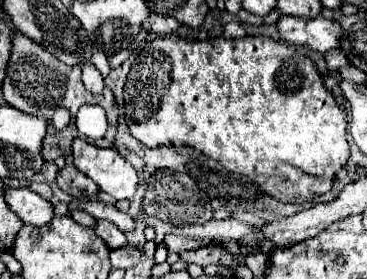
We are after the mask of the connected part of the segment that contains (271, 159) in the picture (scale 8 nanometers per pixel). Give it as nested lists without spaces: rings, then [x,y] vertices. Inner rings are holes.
[[[164,35],[164,37],[154,37],[150,43],[146,43],[142,47],[142,51],[138,53],[138,57],[134,59],[128,79],[126,79],[126,87],[124,87],[124,99],[126,99],[126,121],[128,121],[128,129],[130,133],[144,143],[150,149],[162,147],[162,145],[188,145],[194,147],[198,151],[202,151],[204,155],[220,161],[228,171],[246,175],[250,181],[258,183],[268,195],[284,201],[284,203],[304,203],[310,201],[318,195],[324,195],[330,191],[332,181],[334,181],[334,173],[338,169],[342,169],[350,157],[350,147],[346,141],[346,115],[344,111],[336,105],[334,97],[330,91],[324,89],[322,77],[316,71],[314,63],[298,53],[292,45],[284,43],[284,41],[276,41],[272,37],[264,37],[264,35],[254,35],[254,37],[242,37],[242,39],[226,39],[226,37],[214,37],[208,41],[188,41],[184,37],[178,35]]]

